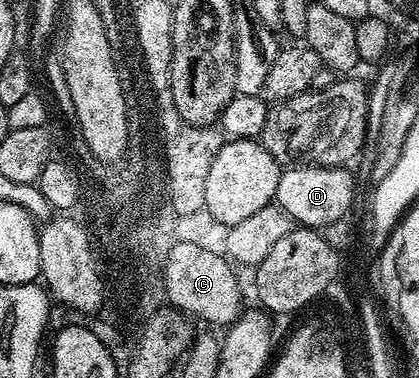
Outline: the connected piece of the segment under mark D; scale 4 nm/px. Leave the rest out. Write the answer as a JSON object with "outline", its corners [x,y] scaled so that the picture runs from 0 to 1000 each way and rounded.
{"outline":[[[714,437],[683,442],[663,460],[663,492],[654,532],[692,574],[695,587],[752,611],[766,611],[778,593],[797,590],[828,571],[845,532],[850,468],[833,444]]]}

